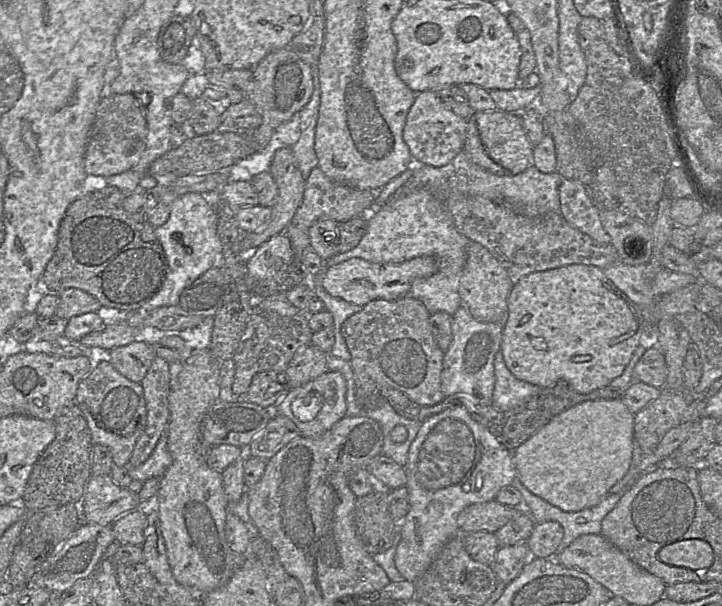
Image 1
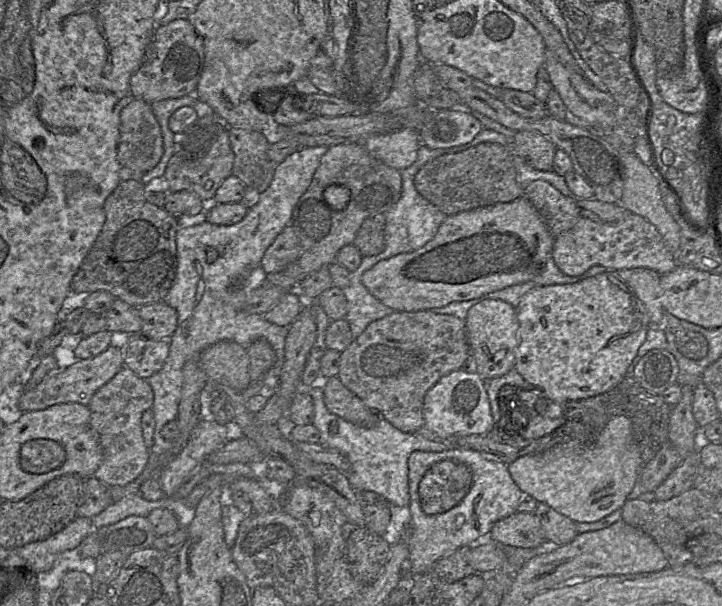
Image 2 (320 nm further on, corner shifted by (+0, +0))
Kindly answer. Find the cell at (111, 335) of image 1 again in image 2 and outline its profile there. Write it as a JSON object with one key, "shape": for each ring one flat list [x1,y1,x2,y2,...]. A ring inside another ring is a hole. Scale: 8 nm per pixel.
{"shape":[[163,301,151,303,138,309,142,321,141,334,152,340,168,340,177,328,176,310]]}

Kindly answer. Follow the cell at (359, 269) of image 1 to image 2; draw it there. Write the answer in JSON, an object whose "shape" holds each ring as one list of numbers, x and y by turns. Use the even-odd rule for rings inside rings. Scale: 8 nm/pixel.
{"shape":[[522,196,512,202,447,216,426,245,413,252,379,261,363,273,361,281,373,296,395,311,438,309,451,302,473,300,534,279,552,257,554,240,539,212]]}

